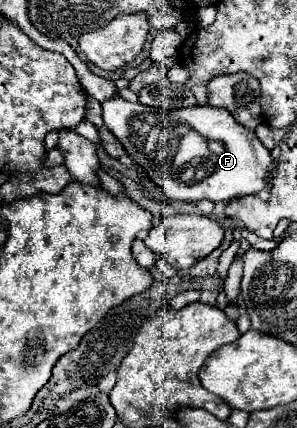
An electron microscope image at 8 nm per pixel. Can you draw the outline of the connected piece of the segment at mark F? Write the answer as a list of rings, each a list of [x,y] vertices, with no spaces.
[[[114,96],[102,102],[102,110],[108,130],[172,200],[198,202],[206,198],[210,202],[230,202],[258,194],[270,182],[274,170],[270,152],[252,130],[238,124],[224,108],[192,106],[158,114],[148,106]]]

